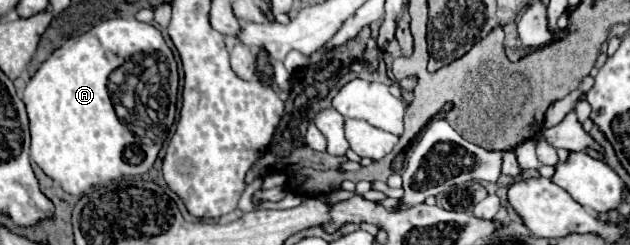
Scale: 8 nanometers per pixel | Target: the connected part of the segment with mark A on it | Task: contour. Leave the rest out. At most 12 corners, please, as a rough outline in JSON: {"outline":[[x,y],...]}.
{"outline":[[111,18],[25,86],[31,158],[65,192],[145,174],[161,146],[117,118],[109,74],[173,58]]}

